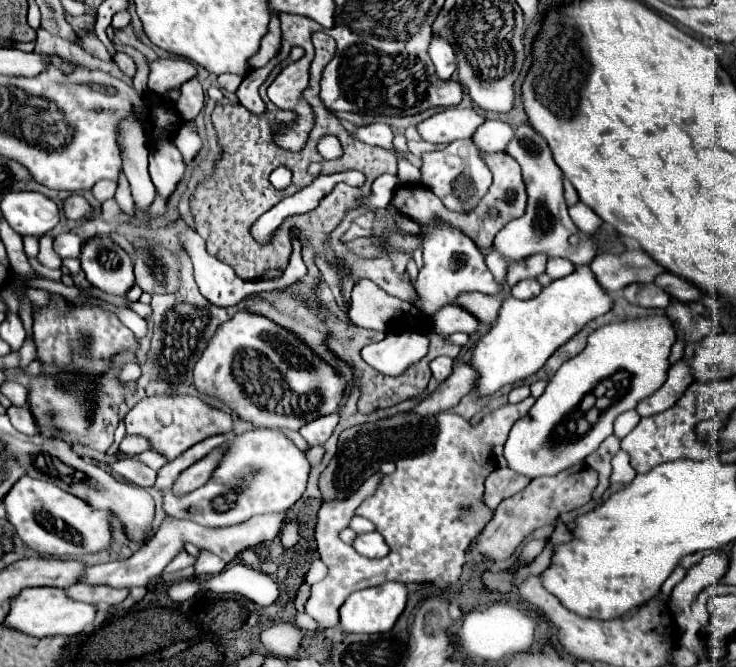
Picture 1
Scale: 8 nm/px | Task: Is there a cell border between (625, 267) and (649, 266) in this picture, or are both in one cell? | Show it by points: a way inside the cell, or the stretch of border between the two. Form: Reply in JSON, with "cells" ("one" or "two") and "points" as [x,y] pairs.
{"cells":"one","points":[[639,271]]}

